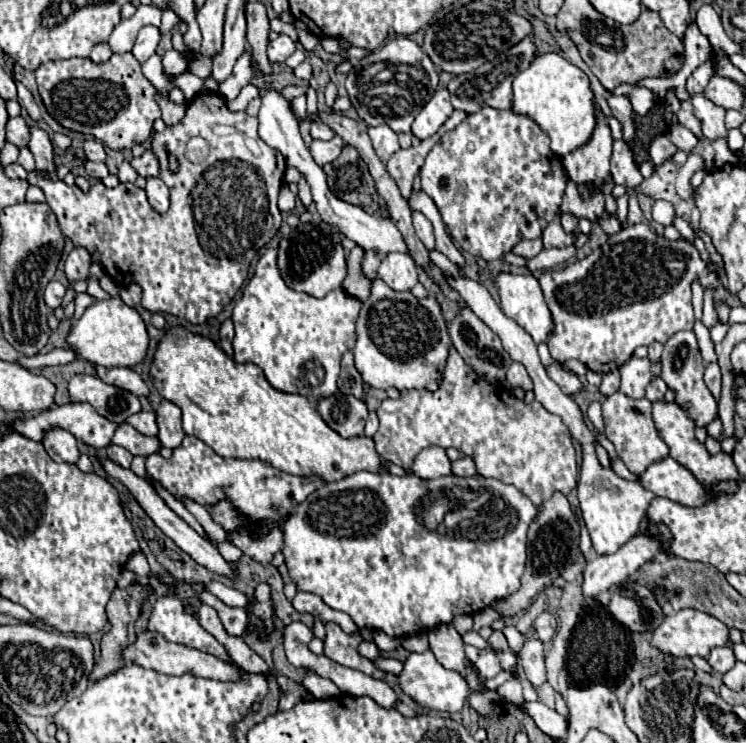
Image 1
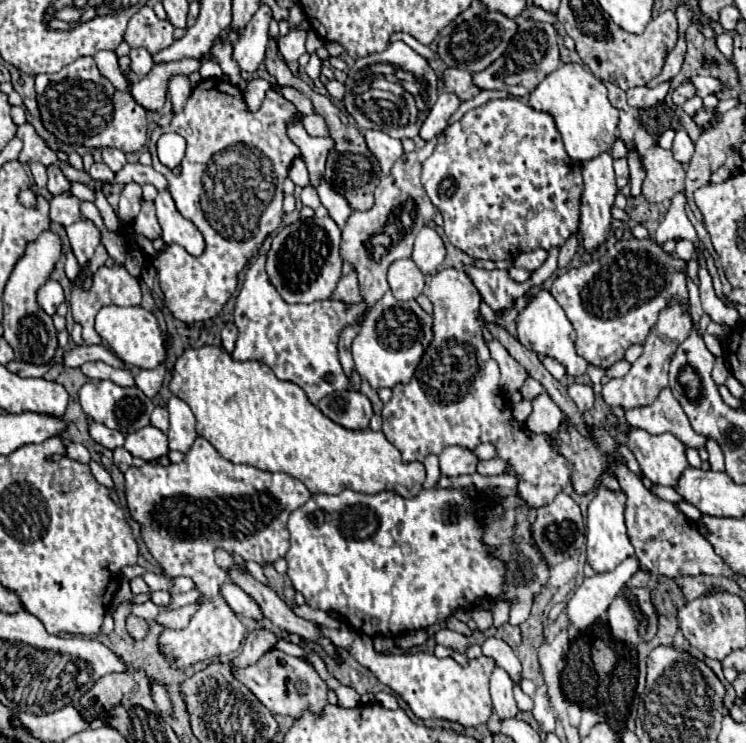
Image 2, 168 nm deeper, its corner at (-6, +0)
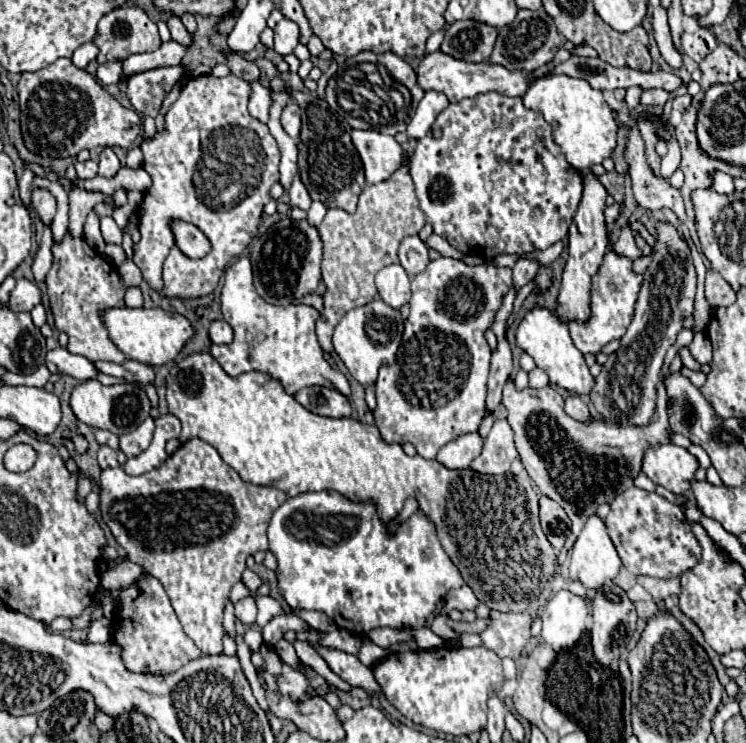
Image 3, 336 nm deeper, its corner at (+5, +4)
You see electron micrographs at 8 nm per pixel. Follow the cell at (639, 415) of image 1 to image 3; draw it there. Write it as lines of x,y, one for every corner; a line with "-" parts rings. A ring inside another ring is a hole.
672,442
652,446
642,458
642,472
654,482
672,490
674,494
686,494
690,480
698,468
698,460

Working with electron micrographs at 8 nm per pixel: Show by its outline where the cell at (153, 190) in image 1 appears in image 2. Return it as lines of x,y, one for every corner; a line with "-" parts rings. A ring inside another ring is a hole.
167,190
157,194
155,208
157,208
157,220
159,220
161,230
163,230
163,240
167,244
179,244
193,256
203,254
205,240
203,240
201,232
195,228
193,222
185,220
177,212
175,202

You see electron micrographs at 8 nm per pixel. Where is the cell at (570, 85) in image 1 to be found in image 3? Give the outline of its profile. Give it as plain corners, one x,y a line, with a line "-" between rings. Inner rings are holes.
552,74
538,78
522,98
526,108
540,110
546,122
556,124
552,132
554,142
562,148
566,160
580,172
588,170
592,164
600,164
616,148
618,126
612,108
606,104
602,92
594,90
588,82
566,74

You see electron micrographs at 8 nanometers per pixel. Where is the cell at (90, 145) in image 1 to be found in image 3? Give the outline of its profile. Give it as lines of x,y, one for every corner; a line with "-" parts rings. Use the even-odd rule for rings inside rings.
104,148
100,152
100,162
98,164
100,164
98,174
106,176
106,178
112,178
120,170
120,162
118,162
118,158
116,158
116,154
114,154
112,148

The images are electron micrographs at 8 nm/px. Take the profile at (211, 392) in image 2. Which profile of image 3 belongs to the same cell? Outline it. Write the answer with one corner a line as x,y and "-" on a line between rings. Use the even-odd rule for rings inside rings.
194,352
182,360
176,360
170,366
170,374
166,376
166,402
168,402
168,410
180,418
182,422
182,434
180,434
180,442
186,442
190,438
202,438
204,442
208,442
210,446
214,446
218,450
218,454
222,456
222,460
226,464
230,464
244,480
252,482
252,484
268,484
268,486
276,486
278,490
284,490
288,496
298,496
302,492
310,492
310,490
336,490
342,496
350,498
352,502
362,502
362,500
374,500
378,506
378,514
384,522
392,520
398,516
398,512
402,510
402,504
408,496
416,496
420,510
436,524
438,534
440,534
440,542
444,546
444,550
448,552
448,556
456,562
456,566
460,568
460,572
464,574
466,584
474,590
474,594
478,596
480,602
488,604
492,610
498,612
524,612
530,604
532,598
536,598
548,584
550,576
556,570
556,554
554,548
550,546
550,542
544,538
544,532
540,530
540,522
538,522
538,498
530,486
530,478
526,474
522,476
512,476
512,474
504,474
504,476
482,476
476,474
474,470
448,470
446,466
442,466
438,460
426,460
422,456
408,456
404,454
400,444
386,444
380,438
380,432
376,426
370,424
362,424
354,418
324,418
318,414
308,412
302,404
296,402
294,396
286,394
286,390
282,388
280,380
268,376
266,372
244,372
240,376
228,376
224,372
224,368
212,358
212,354
208,352

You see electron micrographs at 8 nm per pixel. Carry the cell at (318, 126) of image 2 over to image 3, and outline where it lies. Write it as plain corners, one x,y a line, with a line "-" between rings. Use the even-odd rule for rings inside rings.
288,102
282,110
282,128
296,140
300,136
300,116
302,116
302,110
300,106
296,106
294,102

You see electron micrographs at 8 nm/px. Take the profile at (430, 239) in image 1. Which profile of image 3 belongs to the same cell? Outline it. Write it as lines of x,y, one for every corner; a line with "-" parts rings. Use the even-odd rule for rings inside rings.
418,234
414,236
406,236
400,244
400,250
398,250
398,258
400,258
400,264
402,268
406,270
406,274
410,278
414,278
416,274
420,274
428,262
430,262
430,256
428,256
428,246
420,240

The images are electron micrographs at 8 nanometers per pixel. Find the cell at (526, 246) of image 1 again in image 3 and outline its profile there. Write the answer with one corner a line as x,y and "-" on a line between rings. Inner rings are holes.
518,258
518,262
514,264
514,284
520,288
524,284
528,284
536,272
538,272
538,260
530,260
530,258

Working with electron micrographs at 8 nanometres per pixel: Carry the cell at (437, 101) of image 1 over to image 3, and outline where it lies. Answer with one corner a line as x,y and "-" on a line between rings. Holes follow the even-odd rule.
426,92
426,96
420,100
416,114
412,116
410,124
408,124
408,136
410,138
424,138
426,132
430,130
430,126
434,124
436,116
448,106
448,98
444,98
444,94
440,92

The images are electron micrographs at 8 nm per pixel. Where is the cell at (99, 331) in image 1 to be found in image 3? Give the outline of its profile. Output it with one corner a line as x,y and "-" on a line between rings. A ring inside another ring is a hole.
106,308
102,322
110,334
110,340
130,358
148,366
158,366
174,360
194,330
190,322
180,314
170,314
162,308

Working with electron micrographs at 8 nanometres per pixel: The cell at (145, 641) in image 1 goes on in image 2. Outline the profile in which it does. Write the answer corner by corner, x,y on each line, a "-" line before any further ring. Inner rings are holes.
269,650
267,654
263,654
263,658
253,664
253,666
245,666
245,668
237,668
233,670
235,678
239,682
243,682
273,714
281,714
281,716
291,716
291,718
301,718
305,712
313,712
313,714
323,714
323,708
329,704
327,702
327,684
325,680
321,680
321,676
317,674
317,670
313,668
313,664
309,664
305,658
297,658
297,656
289,656
285,652
279,650

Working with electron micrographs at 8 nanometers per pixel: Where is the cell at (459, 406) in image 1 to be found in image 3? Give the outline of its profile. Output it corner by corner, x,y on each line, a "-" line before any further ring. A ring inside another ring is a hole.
438,258
432,260
424,272
412,278
410,316
406,318
402,346
396,362
382,366
376,380
378,406
372,412
374,424
386,444
414,444
422,458
436,458
436,452
470,432
476,432
486,414
486,380
490,368
490,346
484,330
490,328
504,290
512,286
512,270
496,268
492,264
466,266
462,260

